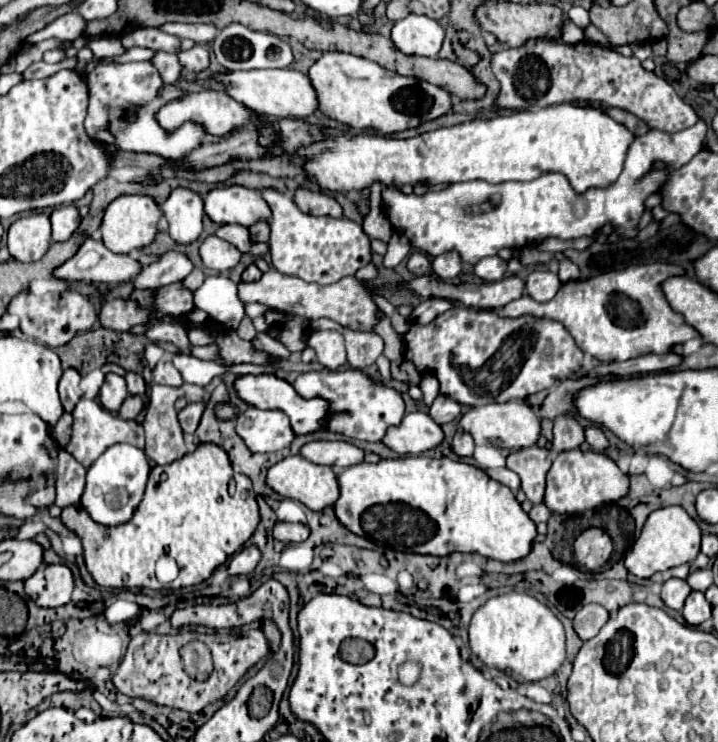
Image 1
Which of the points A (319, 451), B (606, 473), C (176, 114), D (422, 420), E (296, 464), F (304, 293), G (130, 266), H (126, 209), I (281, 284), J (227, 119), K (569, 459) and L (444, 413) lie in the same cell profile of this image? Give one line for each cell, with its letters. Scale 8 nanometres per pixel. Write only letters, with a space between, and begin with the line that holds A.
A
B K
C J
D
E
F I
G
H
L

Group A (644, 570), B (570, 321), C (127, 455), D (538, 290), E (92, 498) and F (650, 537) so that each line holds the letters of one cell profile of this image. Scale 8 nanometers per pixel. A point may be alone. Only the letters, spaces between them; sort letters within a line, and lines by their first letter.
A F
B
C E
D

